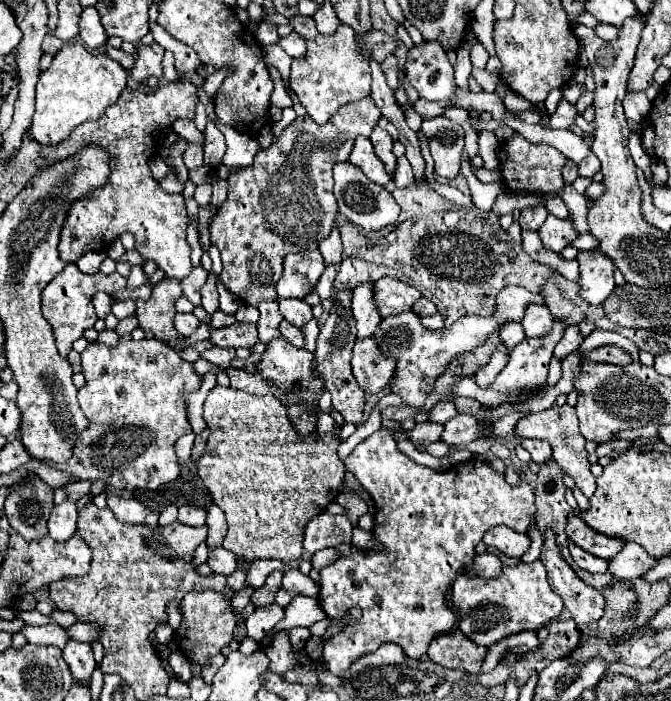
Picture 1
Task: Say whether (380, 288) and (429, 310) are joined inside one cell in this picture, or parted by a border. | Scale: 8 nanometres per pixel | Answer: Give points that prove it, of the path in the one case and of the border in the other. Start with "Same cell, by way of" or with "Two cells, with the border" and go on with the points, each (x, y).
Two cells, with the border (412, 310), (413, 304), (416, 304), (417, 300), (419, 300), (420, 297), (422, 297)

